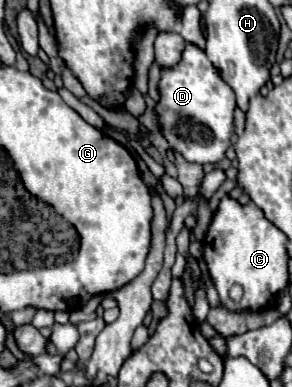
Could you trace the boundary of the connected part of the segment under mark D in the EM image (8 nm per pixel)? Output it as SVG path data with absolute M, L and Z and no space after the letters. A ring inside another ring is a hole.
M186 42L178 64L160 68L160 100L154 106L158 126L170 148L188 162L214 164L224 158L232 136L232 112L236 108L234 90L222 78L222 72L210 62L206 52Z

